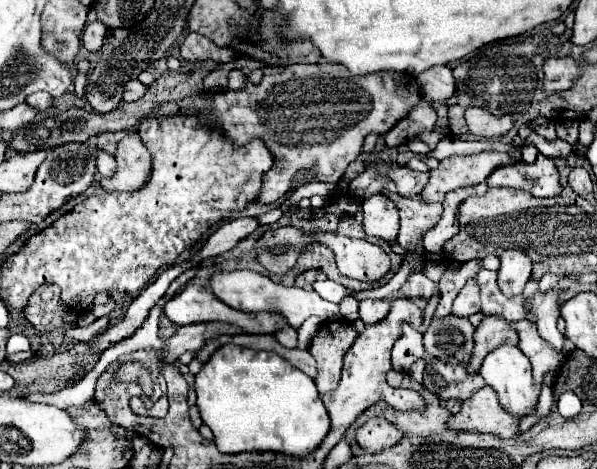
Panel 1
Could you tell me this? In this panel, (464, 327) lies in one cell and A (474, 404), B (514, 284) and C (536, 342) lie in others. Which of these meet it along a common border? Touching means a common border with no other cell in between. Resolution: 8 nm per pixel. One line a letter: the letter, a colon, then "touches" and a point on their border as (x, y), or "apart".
A: apart
B: apart
C: apart

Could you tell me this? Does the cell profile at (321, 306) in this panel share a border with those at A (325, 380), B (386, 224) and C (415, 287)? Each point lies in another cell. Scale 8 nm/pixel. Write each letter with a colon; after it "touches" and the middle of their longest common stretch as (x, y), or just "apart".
A: touches (330, 319)
B: apart
C: apart

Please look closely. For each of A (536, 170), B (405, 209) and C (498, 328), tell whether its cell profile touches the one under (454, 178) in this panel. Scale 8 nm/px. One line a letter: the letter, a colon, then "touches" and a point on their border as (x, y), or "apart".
A: touches (495, 168)
B: touches (429, 202)
C: apart

